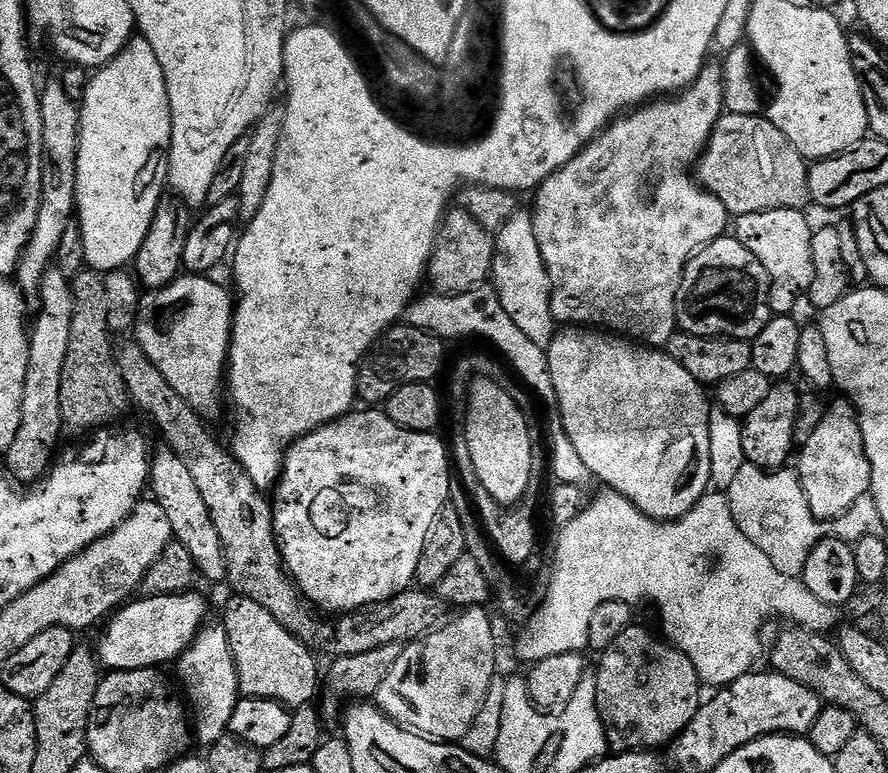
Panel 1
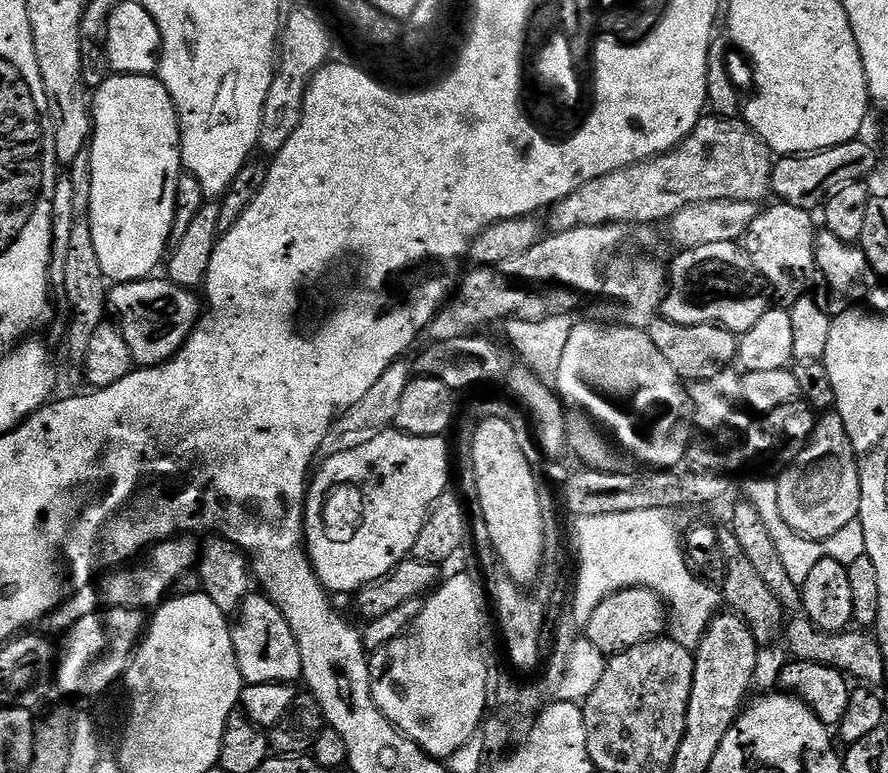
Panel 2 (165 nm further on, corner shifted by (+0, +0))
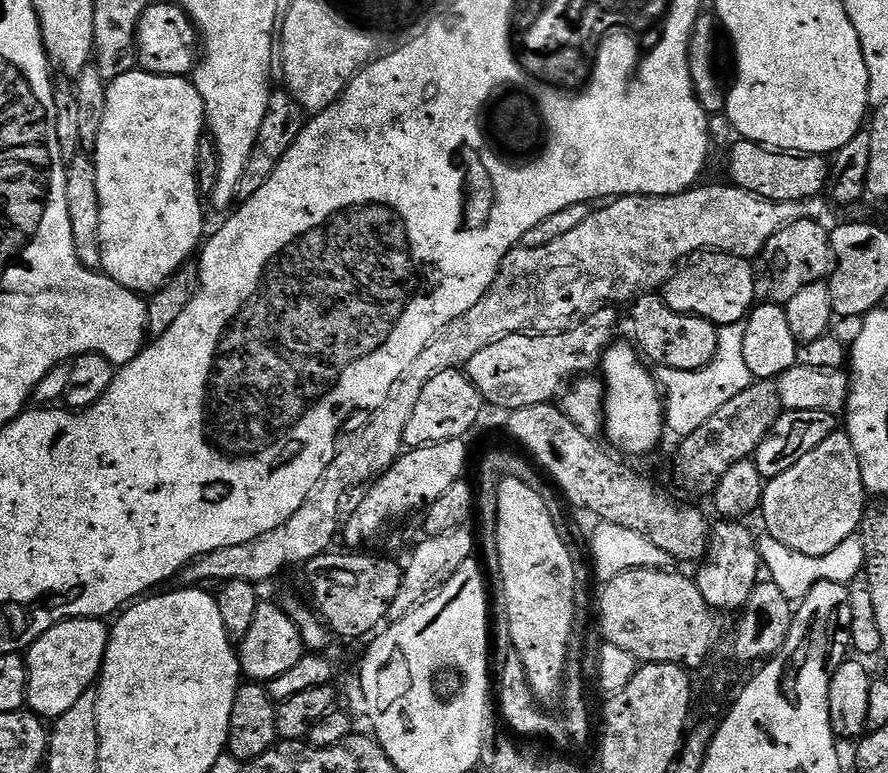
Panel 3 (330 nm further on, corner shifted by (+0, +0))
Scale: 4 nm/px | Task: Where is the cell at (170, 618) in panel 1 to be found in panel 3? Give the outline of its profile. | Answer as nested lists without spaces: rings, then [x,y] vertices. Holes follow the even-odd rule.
[[[103,619],[63,620],[26,649],[28,666],[27,707],[41,718],[66,714],[99,681],[106,658],[110,628]]]

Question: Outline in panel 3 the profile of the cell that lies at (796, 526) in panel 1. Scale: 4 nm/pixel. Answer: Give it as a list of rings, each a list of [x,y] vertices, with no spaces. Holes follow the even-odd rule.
[[[767,534],[761,535],[758,540],[760,550],[760,563],[767,579],[789,602],[799,602],[805,600],[818,586],[820,582],[838,582],[842,585],[849,585],[865,571],[864,559],[866,558],[866,546],[864,545],[863,535],[857,534],[846,538],[842,546],[830,550],[830,554],[821,556],[811,556],[810,554],[798,554],[798,550],[790,550],[790,546],[782,546],[778,538]]]

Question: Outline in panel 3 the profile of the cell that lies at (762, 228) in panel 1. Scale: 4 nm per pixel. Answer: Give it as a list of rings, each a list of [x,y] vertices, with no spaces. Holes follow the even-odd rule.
[[[799,220],[786,226],[774,238],[770,238],[766,249],[768,256],[768,296],[774,304],[786,305],[794,294],[806,286],[821,283],[834,267],[832,238],[829,229],[818,220]]]

